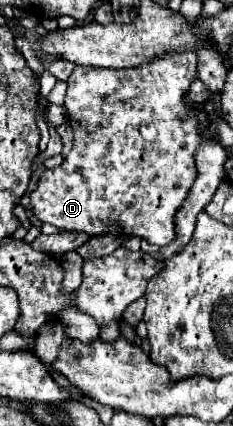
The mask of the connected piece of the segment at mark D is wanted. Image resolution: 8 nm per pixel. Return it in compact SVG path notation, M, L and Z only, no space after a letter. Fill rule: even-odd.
M165 55L161 59L155 59L153 63L145 65L145 67L135 67L135 69L101 69L101 67L81 67L75 65L71 77L67 79L69 89L67 89L67 97L65 97L65 109L69 113L69 125L75 133L73 139L73 149L67 155L67 159L63 161L63 165L45 171L39 181L37 187L33 189L33 193L29 195L31 207L33 207L33 215L39 221L47 221L51 225L55 225L61 231L77 231L77 233L89 233L89 235L121 235L121 237L143 237L145 241L153 243L153 245L169 245L177 239L177 231L175 231L175 215L177 211L183 207L195 177L197 177L197 167L195 167L195 151L201 147L201 139L203 139L203 131L199 127L199 109L197 107L189 107L185 103L187 91L191 87L191 83L197 79L197 55Z

